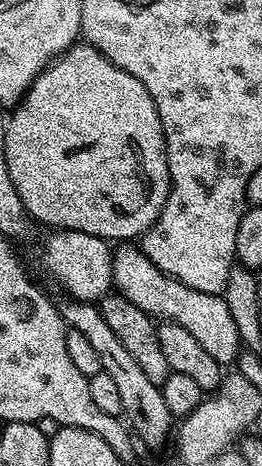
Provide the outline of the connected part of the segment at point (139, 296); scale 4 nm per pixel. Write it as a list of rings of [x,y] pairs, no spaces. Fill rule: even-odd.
[[[135,245],[116,246],[111,257],[111,264],[113,265],[113,283],[118,294],[133,301],[133,305],[137,305],[137,309],[141,309],[156,321],[181,325],[181,329],[185,329],[185,333],[189,333],[189,337],[196,339],[197,345],[201,345],[201,349],[205,349],[205,353],[209,353],[209,357],[213,357],[213,361],[217,361],[221,365],[234,364],[235,358],[239,356],[241,344],[237,333],[237,324],[233,322],[233,316],[229,314],[229,305],[225,305],[222,294],[214,295],[213,293],[201,293],[197,289],[189,289],[184,283],[161,273],[145,257],[145,253]]]

